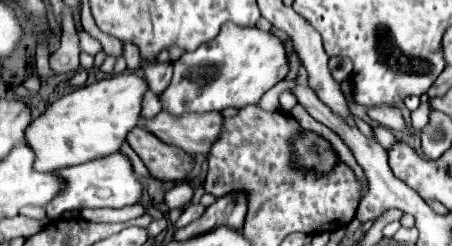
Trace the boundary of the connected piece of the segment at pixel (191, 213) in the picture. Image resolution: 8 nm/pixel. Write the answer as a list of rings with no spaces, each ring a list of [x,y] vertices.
[[[192,204],[192,206],[188,206],[188,208],[182,212],[182,216],[178,218],[178,222],[174,224],[174,228],[176,228],[176,230],[180,230],[182,226],[188,226],[192,220],[200,218],[204,210],[206,210],[206,208],[204,208],[202,204]]]

